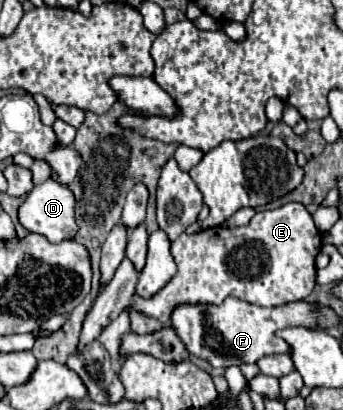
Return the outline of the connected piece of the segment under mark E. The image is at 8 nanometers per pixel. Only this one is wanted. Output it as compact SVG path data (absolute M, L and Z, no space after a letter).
M288 202L280 208L258 212L246 226L214 226L196 234L182 234L170 246L178 266L176 276L150 300L142 300L134 294L130 306L146 316L154 316L166 326L170 324L172 310L180 304L222 304L228 296L258 306L304 300L316 286L314 260L320 246L322 234L312 214L300 202Z

